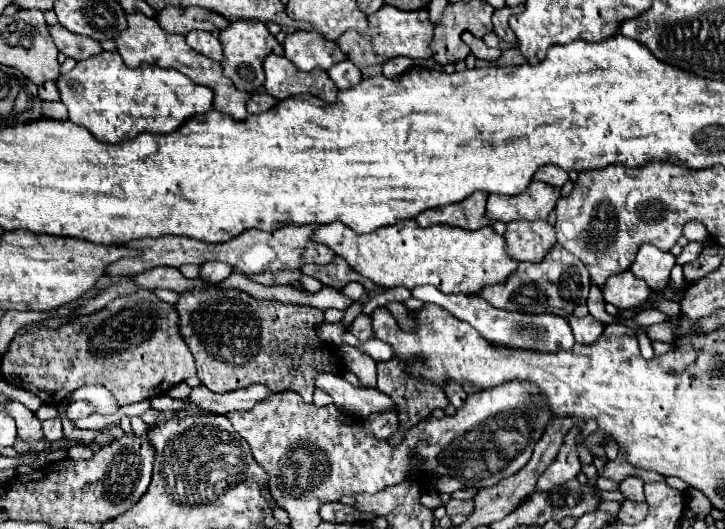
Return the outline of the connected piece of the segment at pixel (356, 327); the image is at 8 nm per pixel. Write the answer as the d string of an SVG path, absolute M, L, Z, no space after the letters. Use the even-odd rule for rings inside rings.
M356 316L356 320L350 324L348 328L358 340L368 340L374 338L374 330L372 330L372 318L370 316Z

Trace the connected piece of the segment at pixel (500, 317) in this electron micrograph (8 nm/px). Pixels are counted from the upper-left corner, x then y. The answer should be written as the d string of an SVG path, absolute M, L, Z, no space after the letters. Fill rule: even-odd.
M416 286L412 290L412 296L422 302L432 302L442 306L444 310L452 312L458 320L468 322L472 328L484 336L484 340L490 346L502 346L502 348L514 348L514 350L534 350L534 352L560 352L570 350L574 346L574 336L568 326L568 322L562 316L552 314L522 314L522 312L508 312L494 308L478 294L444 294L434 286Z

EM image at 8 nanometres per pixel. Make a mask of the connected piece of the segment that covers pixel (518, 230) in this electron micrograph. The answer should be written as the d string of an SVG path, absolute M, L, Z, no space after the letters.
M516 220L506 226L506 252L516 262L540 262L556 244L556 232L546 220Z

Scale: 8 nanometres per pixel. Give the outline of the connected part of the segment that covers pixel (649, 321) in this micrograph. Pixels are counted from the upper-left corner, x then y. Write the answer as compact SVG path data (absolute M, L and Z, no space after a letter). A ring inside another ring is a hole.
M658 309L643 310L634 316L633 320L643 326L662 323L669 320L669 316Z

